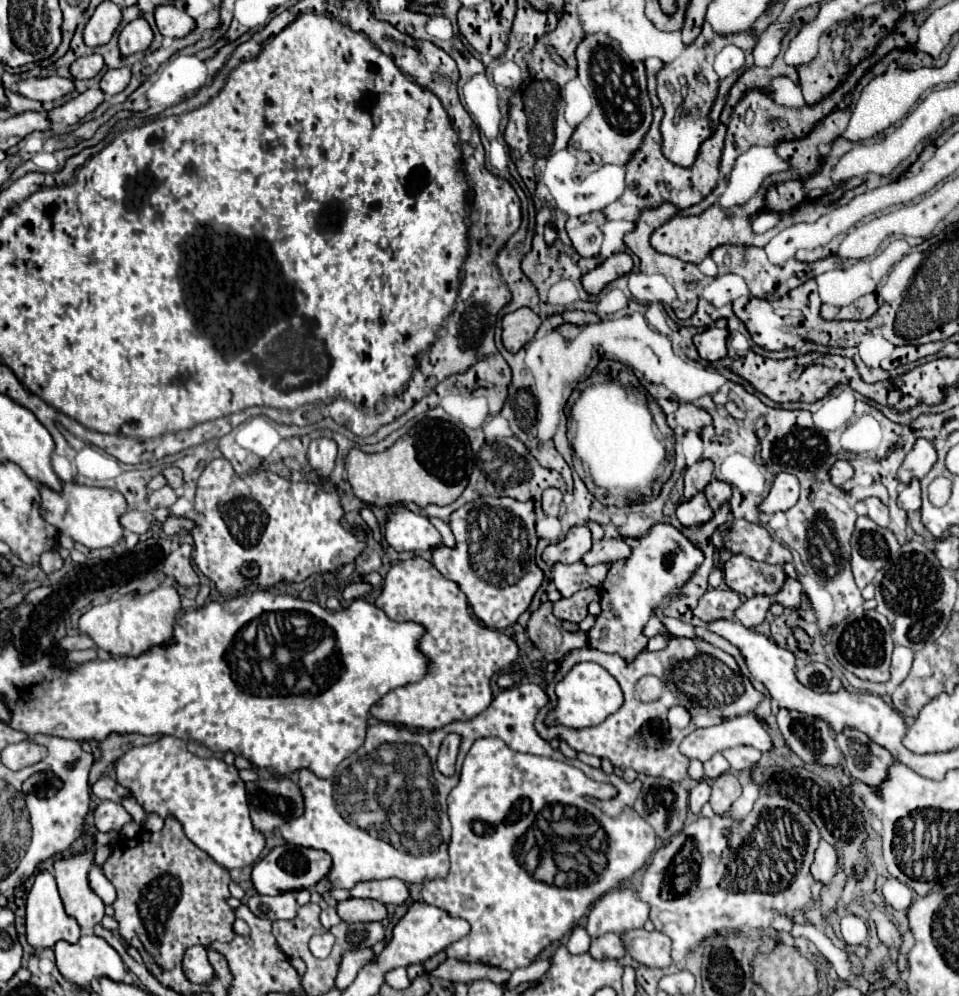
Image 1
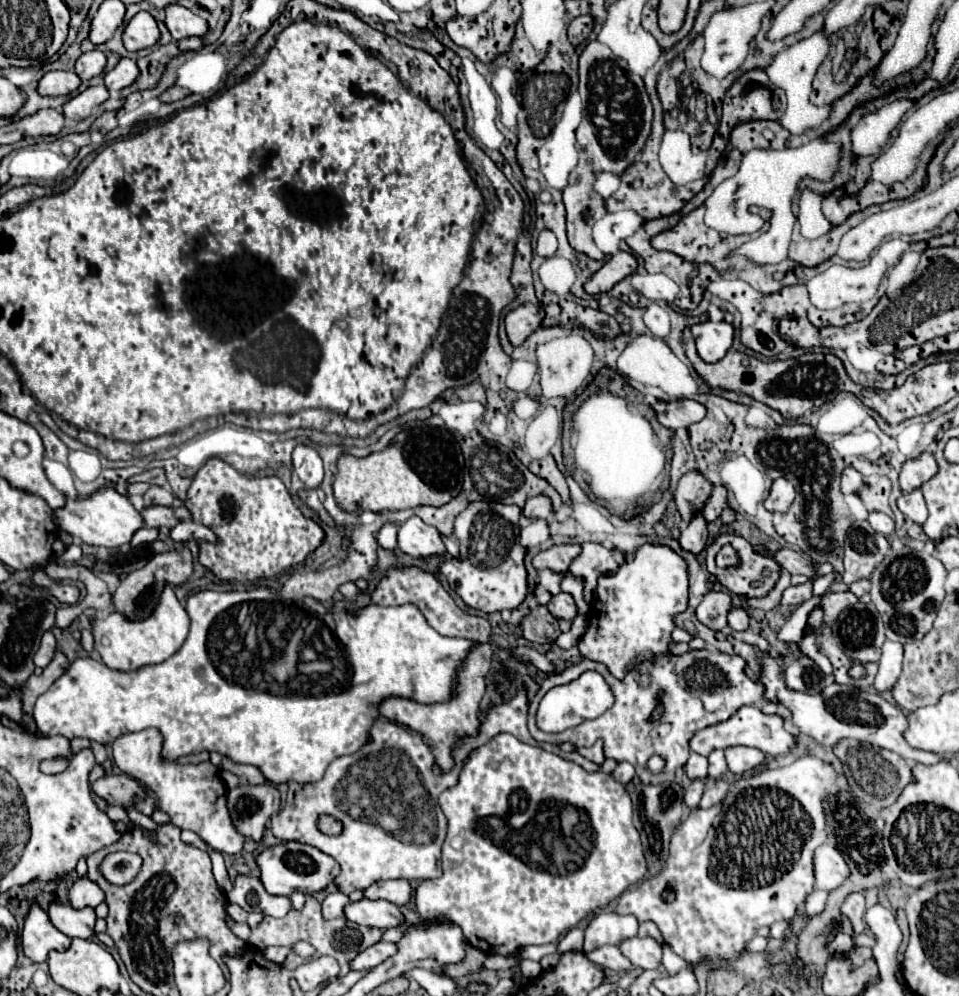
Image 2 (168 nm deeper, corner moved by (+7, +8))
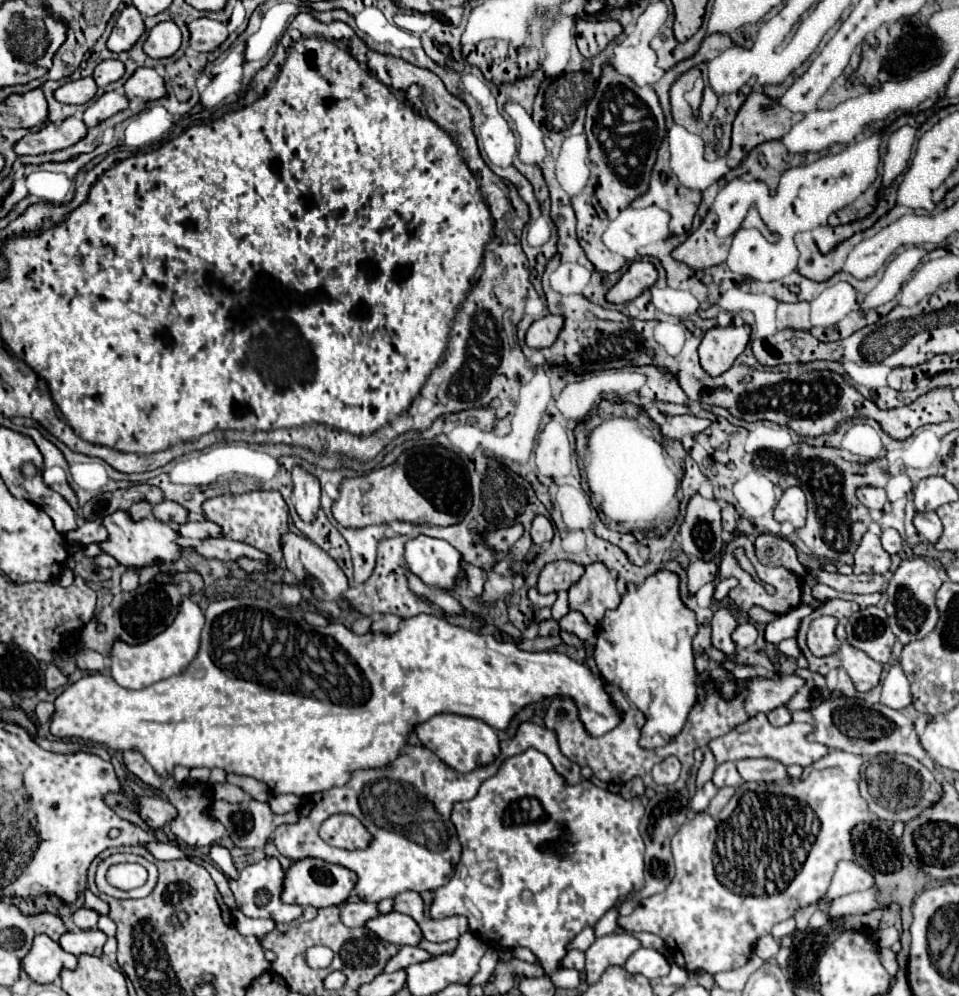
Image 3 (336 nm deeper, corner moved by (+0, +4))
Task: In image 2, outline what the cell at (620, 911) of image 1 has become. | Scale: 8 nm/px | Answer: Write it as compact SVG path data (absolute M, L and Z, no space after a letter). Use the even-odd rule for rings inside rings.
M615 911L595 913L585 927L583 953L589 953L591 949L607 943L617 945L619 941L635 935L637 935L635 915L617 915Z

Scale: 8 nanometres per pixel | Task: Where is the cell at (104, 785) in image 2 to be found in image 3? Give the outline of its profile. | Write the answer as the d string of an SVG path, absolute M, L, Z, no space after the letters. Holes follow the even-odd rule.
M138 797L138 813L152 829L162 829L176 817L176 807L160 797Z

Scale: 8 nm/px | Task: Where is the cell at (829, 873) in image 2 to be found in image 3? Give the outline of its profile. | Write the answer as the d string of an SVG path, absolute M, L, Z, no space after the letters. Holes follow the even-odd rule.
M840 861L826 897L836 899L836 897L842 897L854 891L866 891L874 885L876 885L874 877L868 871L864 871L864 867L852 861Z

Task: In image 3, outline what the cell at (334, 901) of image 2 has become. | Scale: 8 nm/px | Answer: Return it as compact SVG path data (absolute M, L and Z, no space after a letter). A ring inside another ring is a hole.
M346 901L340 905L340 913L342 913L342 923L346 927L364 927L368 919L374 919L376 915L380 915L376 903L364 903L364 901L358 901L358 903Z

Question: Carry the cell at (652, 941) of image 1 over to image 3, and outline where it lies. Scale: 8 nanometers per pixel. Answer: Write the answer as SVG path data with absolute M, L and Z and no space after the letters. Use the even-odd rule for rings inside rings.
M638 949L636 953L630 955L630 959L626 961L624 969L628 973L640 973L648 979L660 979L666 977L670 971L668 961L664 959L664 955L656 949Z

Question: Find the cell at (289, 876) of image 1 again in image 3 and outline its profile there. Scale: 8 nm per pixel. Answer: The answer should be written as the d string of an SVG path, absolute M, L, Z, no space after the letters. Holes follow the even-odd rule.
M302 859L302 861L292 863L286 871L282 901L284 903L296 903L302 907L312 905L316 909L332 907L332 905L344 903L350 897L354 885L356 885L356 873L348 871L346 867L332 865L332 863L326 863L322 859Z

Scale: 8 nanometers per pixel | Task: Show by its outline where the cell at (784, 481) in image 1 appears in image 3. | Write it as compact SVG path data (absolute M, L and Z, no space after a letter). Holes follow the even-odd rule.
M788 487L784 491L784 495L780 497L776 511L774 511L774 519L778 523L792 523L796 529L804 527L806 523L806 495L804 491L800 491L800 487Z

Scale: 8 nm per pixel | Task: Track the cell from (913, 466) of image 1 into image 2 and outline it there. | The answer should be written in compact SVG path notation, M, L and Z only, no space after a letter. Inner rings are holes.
M923 451L917 459L909 459L909 461L903 463L901 473L899 473L901 489L905 493L909 493L909 491L921 487L921 483L927 481L927 479L931 479L935 473L937 473L935 457L929 455L927 451Z

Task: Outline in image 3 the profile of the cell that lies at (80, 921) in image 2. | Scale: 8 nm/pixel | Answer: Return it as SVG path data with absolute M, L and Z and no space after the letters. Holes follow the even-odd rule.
M90 929L90 931L72 931L72 933L66 933L60 937L60 947L76 957L80 955L96 955L100 957L102 955L102 947L106 943L106 935L98 929Z

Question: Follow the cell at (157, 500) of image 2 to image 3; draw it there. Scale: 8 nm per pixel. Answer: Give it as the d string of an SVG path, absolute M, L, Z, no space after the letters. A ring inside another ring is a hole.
M162 501L152 511L154 511L154 517L158 521L164 521L164 523L182 525L182 523L188 521L188 511L182 505L174 503L174 501Z

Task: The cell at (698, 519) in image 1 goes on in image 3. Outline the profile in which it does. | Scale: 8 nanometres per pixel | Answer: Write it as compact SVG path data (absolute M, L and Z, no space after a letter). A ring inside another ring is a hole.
M694 559L688 567L688 593L696 595L698 589L706 583L714 583L718 579L718 567L712 561Z

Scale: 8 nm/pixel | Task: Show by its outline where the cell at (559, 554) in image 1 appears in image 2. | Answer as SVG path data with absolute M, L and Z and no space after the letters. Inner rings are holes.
M563 543L563 545L553 545L547 551L541 551L539 555L533 557L533 567L535 569L551 569L557 573L567 573L569 563L581 553L581 545L575 543Z

